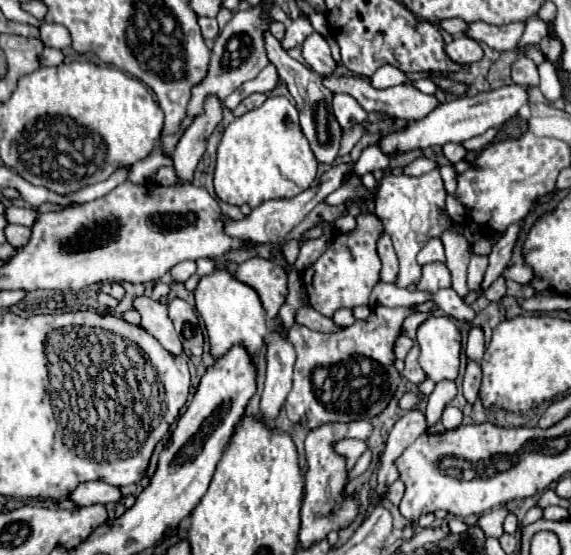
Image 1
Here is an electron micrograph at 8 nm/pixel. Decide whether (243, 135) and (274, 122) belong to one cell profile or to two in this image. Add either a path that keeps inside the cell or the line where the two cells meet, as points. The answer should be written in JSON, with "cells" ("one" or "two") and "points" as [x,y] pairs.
{"cells":"one","points":[[259,123]]}

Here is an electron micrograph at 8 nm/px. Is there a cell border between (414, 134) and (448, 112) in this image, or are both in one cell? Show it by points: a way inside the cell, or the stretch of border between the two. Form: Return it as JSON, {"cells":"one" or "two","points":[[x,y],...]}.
{"cells":"one","points":[[431,126]]}

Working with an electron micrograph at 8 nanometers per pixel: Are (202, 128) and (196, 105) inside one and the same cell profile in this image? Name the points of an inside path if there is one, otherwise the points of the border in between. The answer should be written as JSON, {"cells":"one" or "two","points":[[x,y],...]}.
{"cells":"two","points":[[172,157],[182,134],[198,116],[204,113],[206,100],[209,97],[216,97],[223,103]]}

